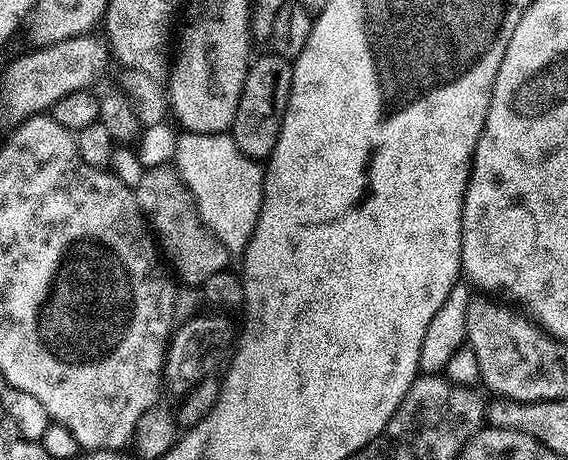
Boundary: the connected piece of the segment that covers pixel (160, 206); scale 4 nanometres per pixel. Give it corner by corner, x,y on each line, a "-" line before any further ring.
148,167
134,185
134,190
137,202
145,206
149,223
174,275
180,281
183,279
184,285
201,286
206,280
213,278
213,274
228,271
230,264
227,263
232,263
233,260
229,250
225,250
223,243
203,223
195,197
174,167

